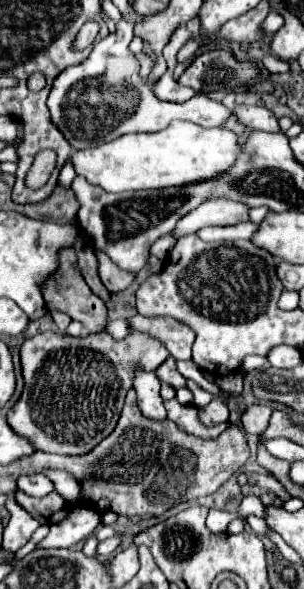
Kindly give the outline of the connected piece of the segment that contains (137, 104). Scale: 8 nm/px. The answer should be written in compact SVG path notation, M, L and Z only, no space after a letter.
M122 16L116 24L114 34L108 34L102 42L98 42L92 54L82 64L66 68L54 80L48 108L54 124L58 126L58 130L62 130L72 148L92 148L94 136L98 146L130 132L160 132L168 128L172 120L188 120L204 128L224 126L224 122L234 112L208 94L196 94L184 104L158 100L154 90L140 78L140 64L128 48L132 38L134 24Z

